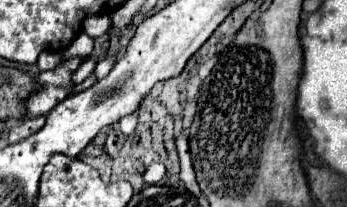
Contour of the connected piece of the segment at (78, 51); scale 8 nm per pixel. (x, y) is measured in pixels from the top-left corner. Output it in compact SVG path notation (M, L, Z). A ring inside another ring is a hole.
M81 32L81 34L73 40L73 44L63 52L63 62L71 60L71 58L81 58L81 60L85 60L85 58L91 56L91 52L93 52L93 38Z

